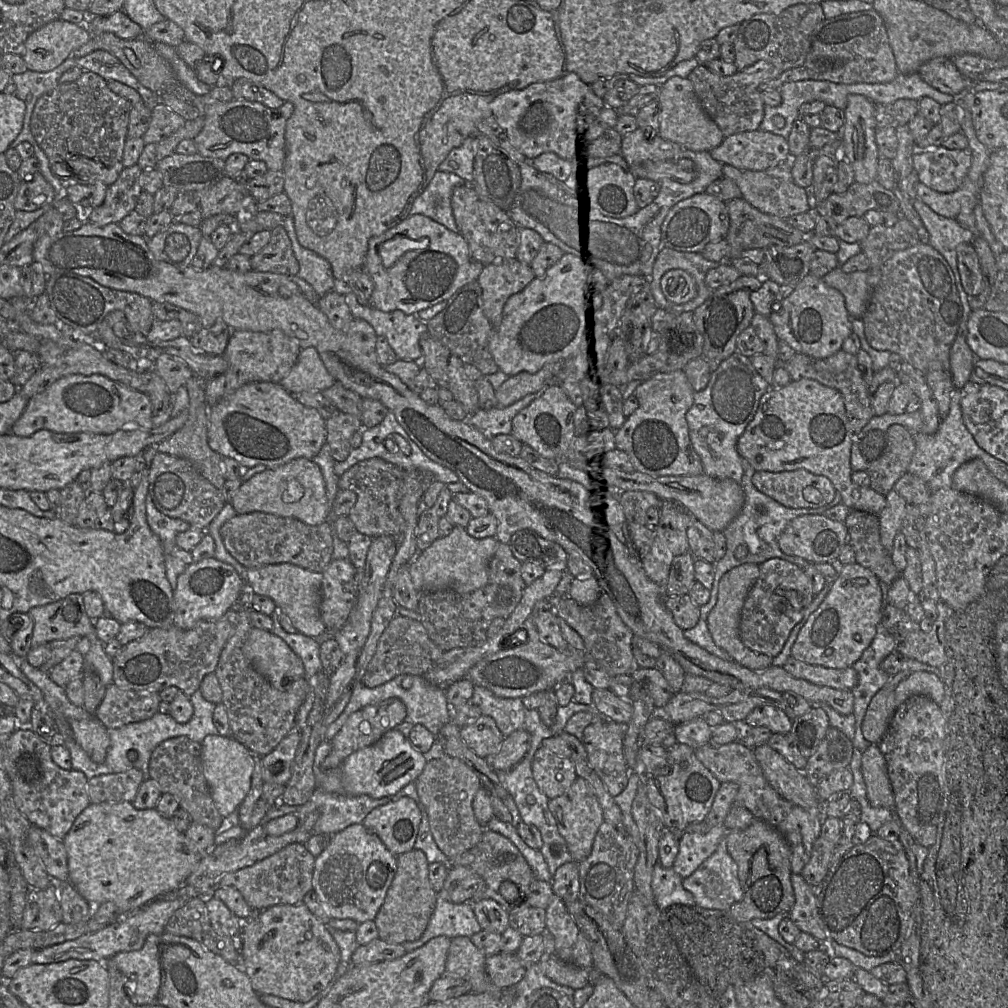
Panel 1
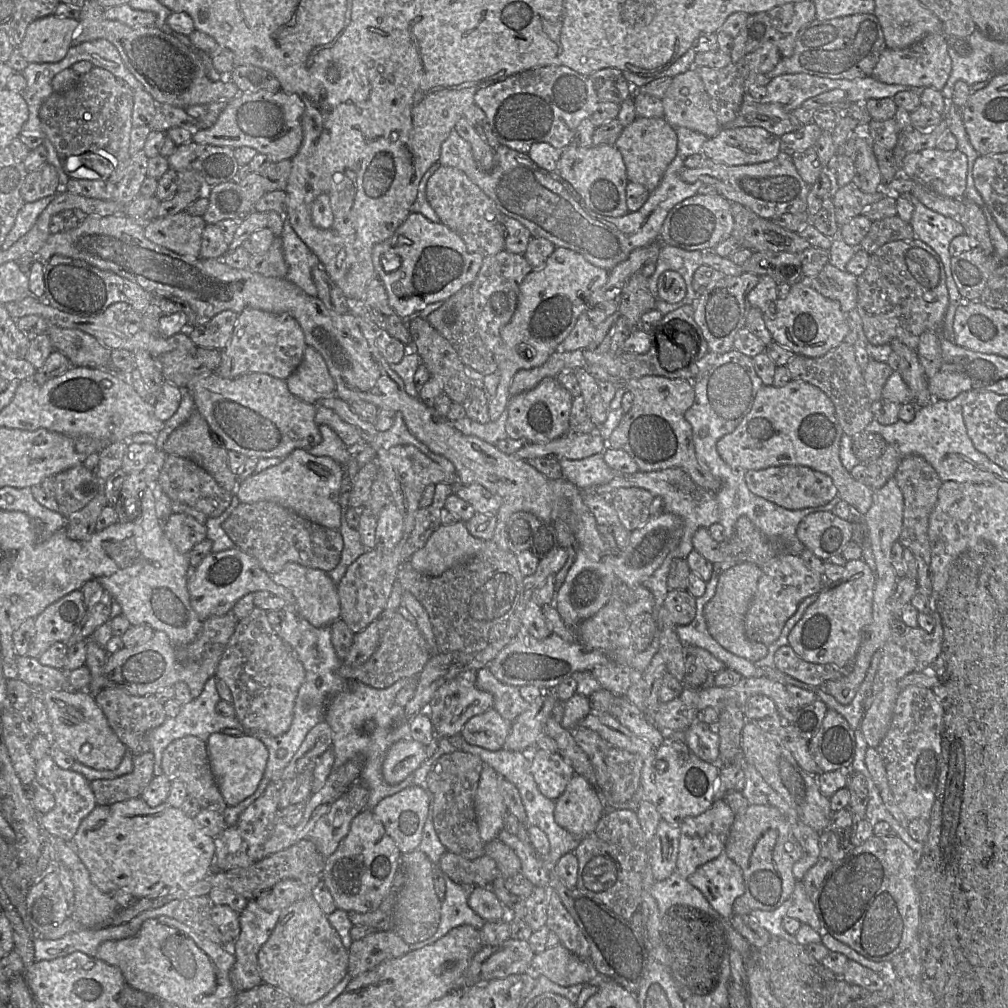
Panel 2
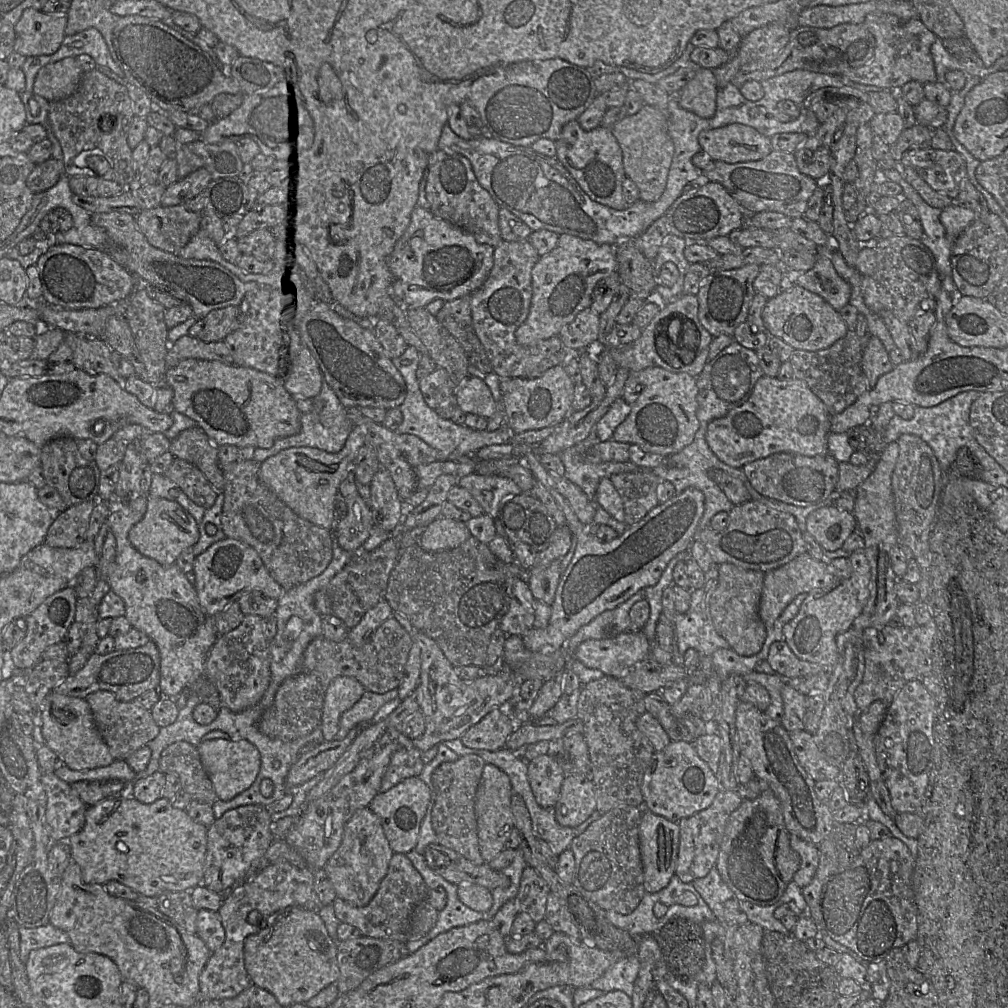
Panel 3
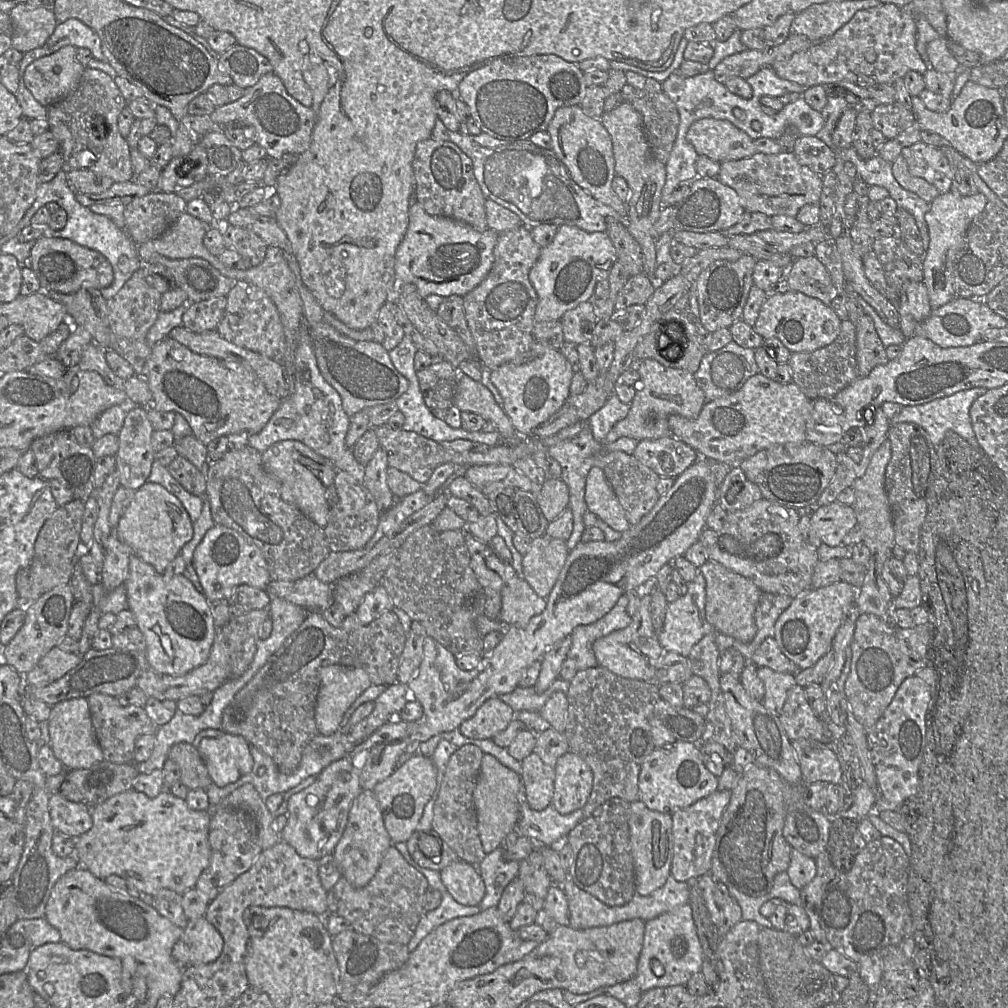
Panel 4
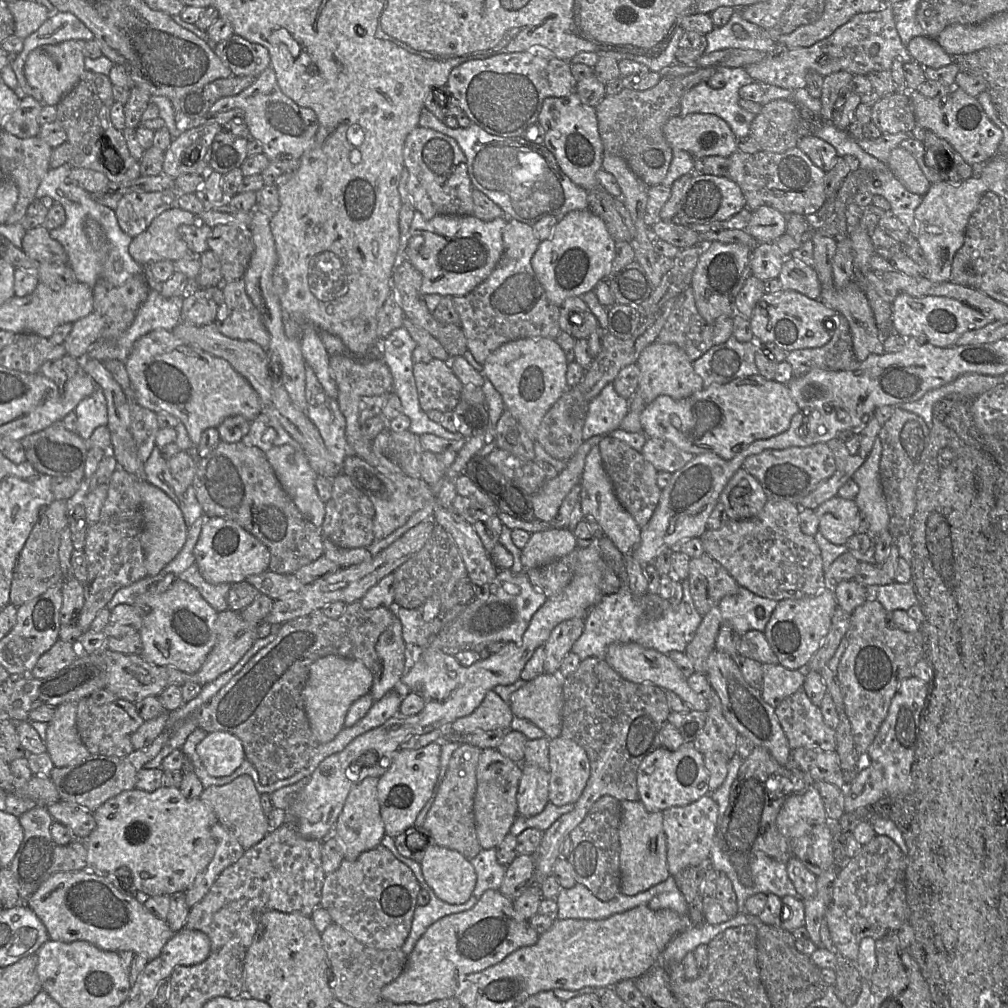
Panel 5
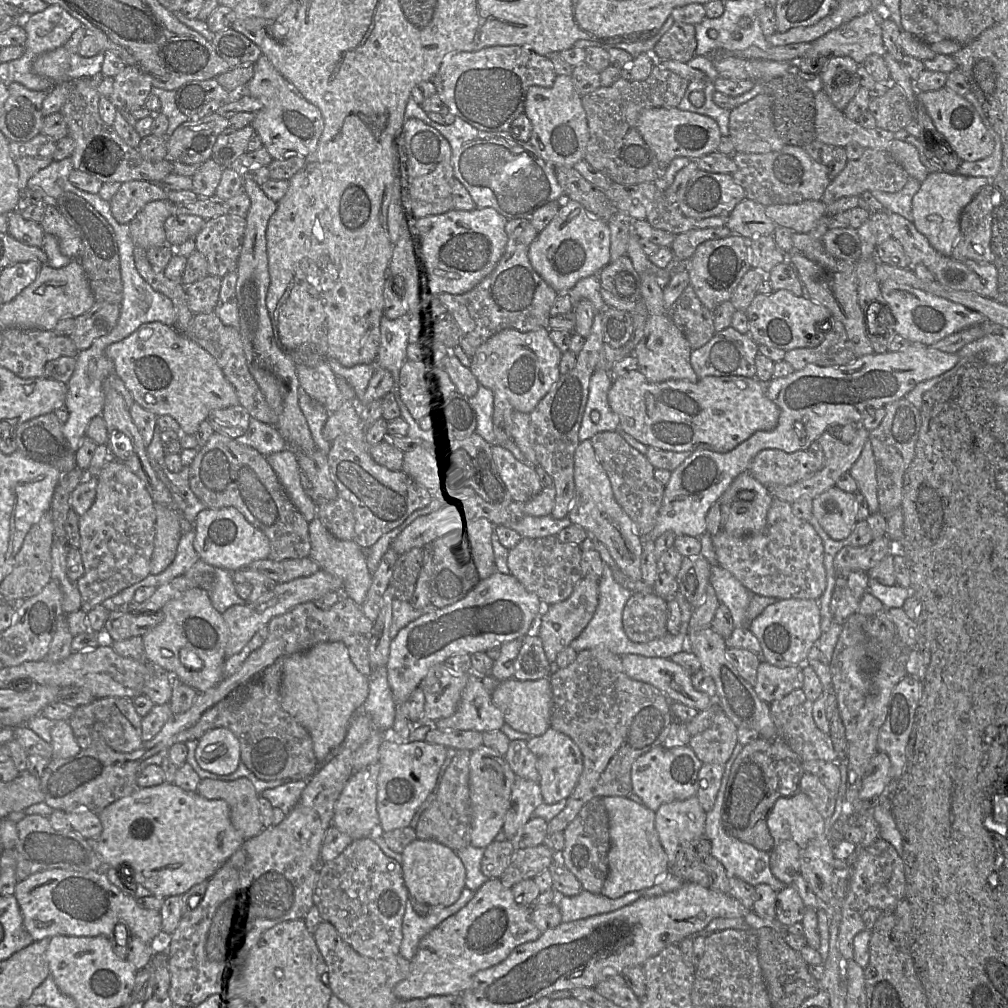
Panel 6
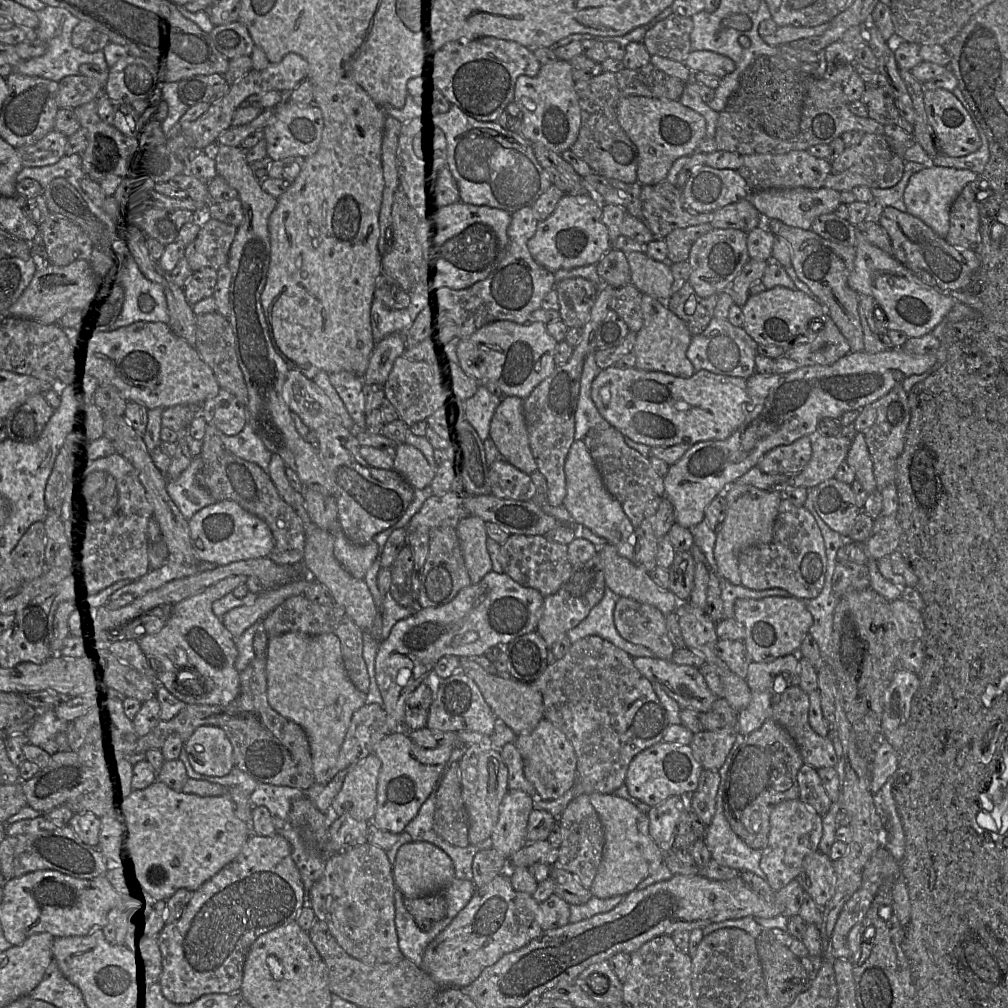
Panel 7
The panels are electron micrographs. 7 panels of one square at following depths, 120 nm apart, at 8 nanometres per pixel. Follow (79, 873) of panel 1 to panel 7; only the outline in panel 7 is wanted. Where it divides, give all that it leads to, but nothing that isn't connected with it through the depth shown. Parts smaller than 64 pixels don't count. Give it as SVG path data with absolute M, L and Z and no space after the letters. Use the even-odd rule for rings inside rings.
M160 780L139 789L128 801L119 801L100 817L97 849L109 865L129 866L130 879L143 884L153 902L168 900L178 889L196 891L202 884L233 861L252 834L250 824L235 814L229 796L203 797L175 791Z

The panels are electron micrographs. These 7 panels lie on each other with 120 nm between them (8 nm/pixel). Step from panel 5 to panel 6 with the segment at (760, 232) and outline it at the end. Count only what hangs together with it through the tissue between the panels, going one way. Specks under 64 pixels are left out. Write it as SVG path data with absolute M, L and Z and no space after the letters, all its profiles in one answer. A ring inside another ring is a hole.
M744 198L729 213L726 227L747 240L773 235L777 225L767 216L765 208L758 202Z

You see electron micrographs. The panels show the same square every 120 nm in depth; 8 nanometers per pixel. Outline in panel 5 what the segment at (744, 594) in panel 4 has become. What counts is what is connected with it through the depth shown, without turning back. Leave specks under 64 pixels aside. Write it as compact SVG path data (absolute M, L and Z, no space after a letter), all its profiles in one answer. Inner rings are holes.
M706 553L699 558L690 559L687 581L695 607L702 617L713 607L719 606L722 598L735 595L740 587L727 570Z

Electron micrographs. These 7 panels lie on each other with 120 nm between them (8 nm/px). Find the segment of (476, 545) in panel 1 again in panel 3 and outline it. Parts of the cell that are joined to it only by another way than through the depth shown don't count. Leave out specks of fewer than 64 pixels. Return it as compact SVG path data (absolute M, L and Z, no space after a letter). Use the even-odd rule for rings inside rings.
M440 516L426 527L418 543L425 551L437 552L457 548L471 536L466 523Z

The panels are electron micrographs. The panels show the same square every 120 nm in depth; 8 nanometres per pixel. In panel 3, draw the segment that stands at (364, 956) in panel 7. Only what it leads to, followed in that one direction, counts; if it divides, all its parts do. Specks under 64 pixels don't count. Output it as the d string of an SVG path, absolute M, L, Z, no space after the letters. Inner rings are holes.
M393 853L386 875L367 905L357 907L339 897L336 897L331 905L338 920L354 926L361 935L406 943L409 941L410 922L414 909L421 901L426 900L427 891L426 883L407 856Z

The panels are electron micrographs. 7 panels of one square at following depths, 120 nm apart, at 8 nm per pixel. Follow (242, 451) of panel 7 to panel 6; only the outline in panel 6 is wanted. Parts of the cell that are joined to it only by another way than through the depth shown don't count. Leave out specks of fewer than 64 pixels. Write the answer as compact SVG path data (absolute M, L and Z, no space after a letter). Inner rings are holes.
M253 417L250 418L247 432L235 440L242 445L257 450L265 457L291 449L276 427Z

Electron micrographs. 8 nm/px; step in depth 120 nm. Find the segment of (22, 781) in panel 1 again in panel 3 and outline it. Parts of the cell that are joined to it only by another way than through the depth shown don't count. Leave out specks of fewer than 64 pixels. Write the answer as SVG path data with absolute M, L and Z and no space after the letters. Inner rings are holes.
M42 772L40 781L47 796L44 830L53 842L67 842L84 826L88 807L55 773Z

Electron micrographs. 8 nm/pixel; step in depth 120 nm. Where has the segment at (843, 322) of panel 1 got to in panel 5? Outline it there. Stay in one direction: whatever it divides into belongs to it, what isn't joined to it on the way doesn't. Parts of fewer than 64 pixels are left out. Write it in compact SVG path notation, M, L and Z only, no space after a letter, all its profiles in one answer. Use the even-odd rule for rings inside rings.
M782 290L777 293L765 293L755 305L749 322L754 341L772 342L786 352L790 352L797 349L818 348L829 342L834 329L831 320L836 313L820 299L810 299L794 290Z

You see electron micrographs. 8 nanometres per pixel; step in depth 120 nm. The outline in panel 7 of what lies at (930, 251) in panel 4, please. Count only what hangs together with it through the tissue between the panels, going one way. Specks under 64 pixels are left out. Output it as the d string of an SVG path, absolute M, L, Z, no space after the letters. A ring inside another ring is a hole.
M927 166L913 174L904 191L904 203L907 212L920 219L939 237L946 238L949 231L950 209L963 188L978 178L978 174L970 170Z

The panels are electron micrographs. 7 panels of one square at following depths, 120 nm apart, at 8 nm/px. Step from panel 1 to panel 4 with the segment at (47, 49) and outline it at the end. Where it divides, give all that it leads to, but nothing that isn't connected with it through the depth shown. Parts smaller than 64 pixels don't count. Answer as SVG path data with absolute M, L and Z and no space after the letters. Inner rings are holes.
M16 5L9 13L12 22L12 48L26 53L43 46L55 30L53 10Z

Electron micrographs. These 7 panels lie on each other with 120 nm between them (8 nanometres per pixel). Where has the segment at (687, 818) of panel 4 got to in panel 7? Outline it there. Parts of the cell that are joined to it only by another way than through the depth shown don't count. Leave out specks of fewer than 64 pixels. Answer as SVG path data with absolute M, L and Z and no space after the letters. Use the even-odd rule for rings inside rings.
M689 794L672 796L648 811L649 834L663 853L674 850L677 823L680 816L687 811L693 811Z

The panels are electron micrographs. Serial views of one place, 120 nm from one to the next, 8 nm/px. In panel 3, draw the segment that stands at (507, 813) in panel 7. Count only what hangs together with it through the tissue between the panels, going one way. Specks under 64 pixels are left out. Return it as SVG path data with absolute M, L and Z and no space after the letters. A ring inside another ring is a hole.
M542 754L527 761L527 777L532 794L543 808L556 804L564 776L564 769L556 757Z

